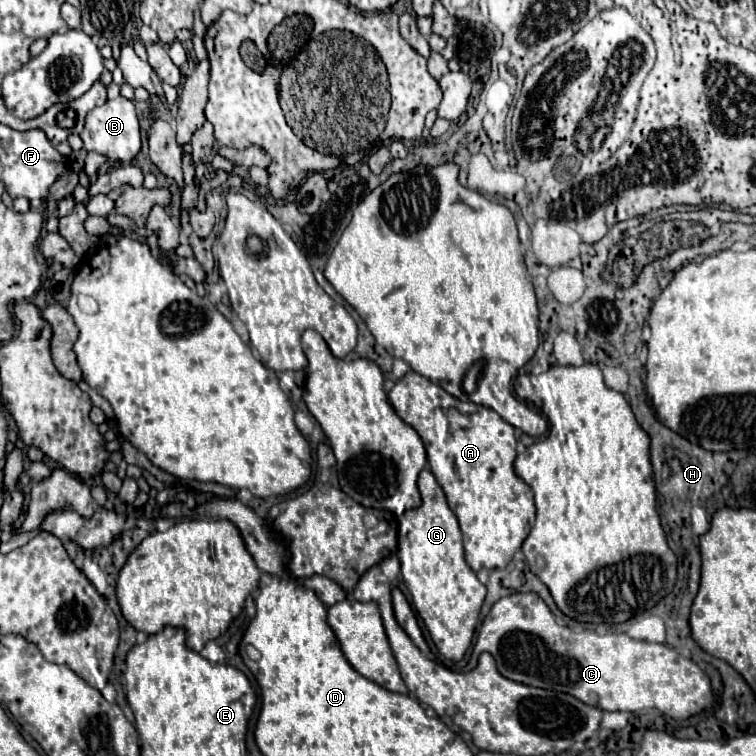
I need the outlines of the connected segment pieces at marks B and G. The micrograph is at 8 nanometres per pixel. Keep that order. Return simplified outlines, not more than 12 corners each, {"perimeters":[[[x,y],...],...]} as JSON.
{"perimeters":[[[133,101],[89,111],[85,151],[133,161],[141,151]],[[429,467],[399,521],[403,581],[445,659],[471,647],[487,589]]]}

